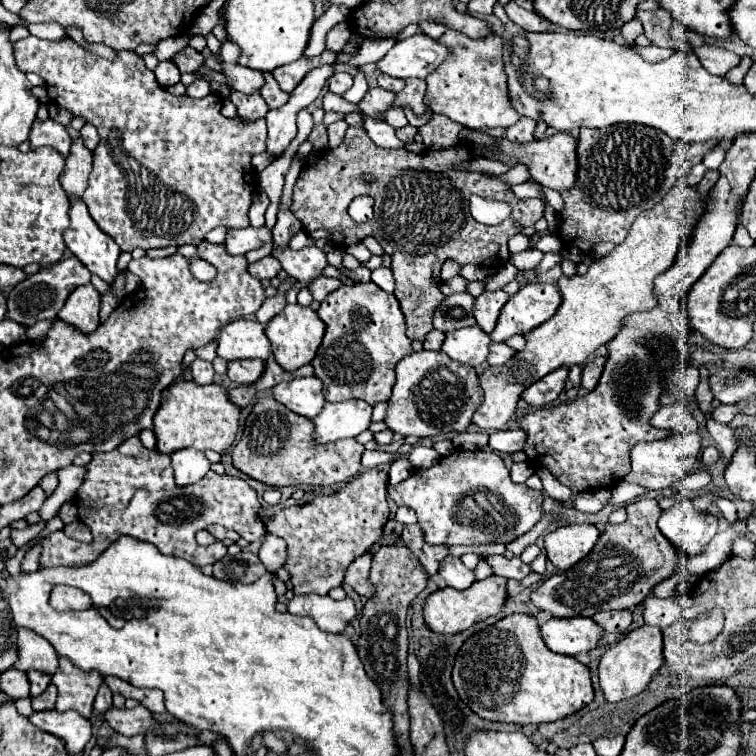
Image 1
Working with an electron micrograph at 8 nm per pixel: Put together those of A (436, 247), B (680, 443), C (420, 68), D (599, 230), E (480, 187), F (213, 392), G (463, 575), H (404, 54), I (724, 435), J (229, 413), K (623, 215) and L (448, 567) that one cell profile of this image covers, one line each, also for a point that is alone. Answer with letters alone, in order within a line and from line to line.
A E
B
C H
D K
F J
G L
I

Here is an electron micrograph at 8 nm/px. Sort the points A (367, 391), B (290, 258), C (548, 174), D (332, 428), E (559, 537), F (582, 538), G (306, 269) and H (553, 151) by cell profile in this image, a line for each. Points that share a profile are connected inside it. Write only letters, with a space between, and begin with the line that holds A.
A
B G
C H
D
E F

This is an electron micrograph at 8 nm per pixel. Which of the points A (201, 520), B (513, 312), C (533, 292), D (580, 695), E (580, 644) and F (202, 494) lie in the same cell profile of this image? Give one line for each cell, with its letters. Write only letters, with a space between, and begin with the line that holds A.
A F
B C
D
E

